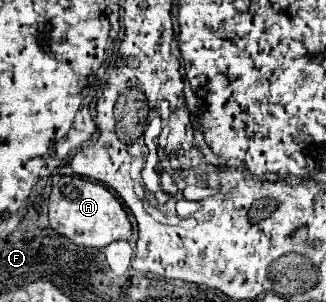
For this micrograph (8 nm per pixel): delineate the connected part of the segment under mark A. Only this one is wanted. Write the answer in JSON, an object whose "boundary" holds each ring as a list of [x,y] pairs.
{"boundary":[[[60,176],[48,198],[48,216],[52,230],[86,248],[104,248],[114,240],[130,240],[132,236],[132,224],[120,200],[106,186],[80,176]]]}

